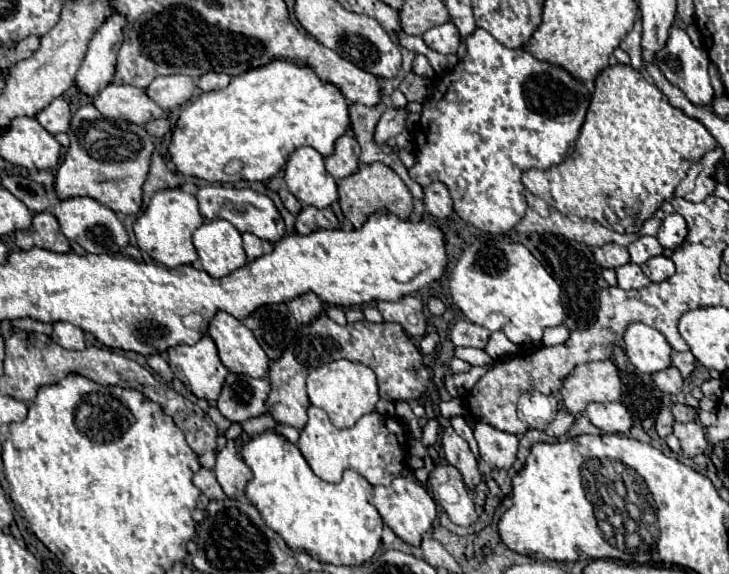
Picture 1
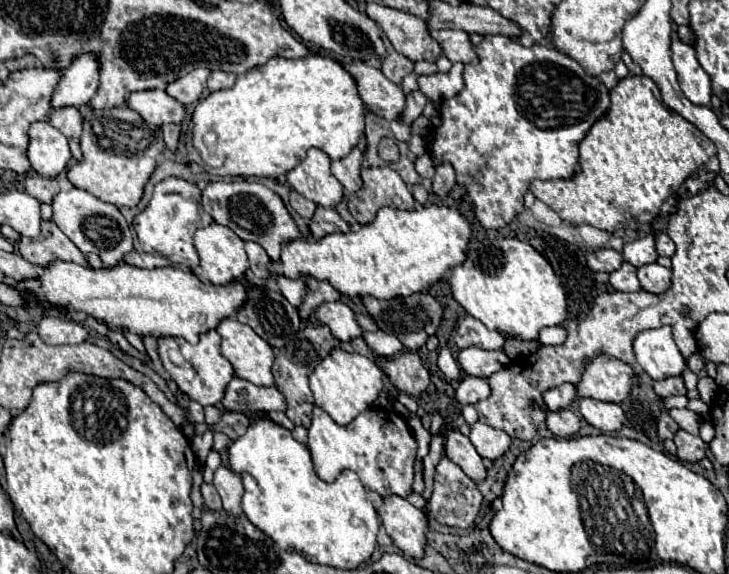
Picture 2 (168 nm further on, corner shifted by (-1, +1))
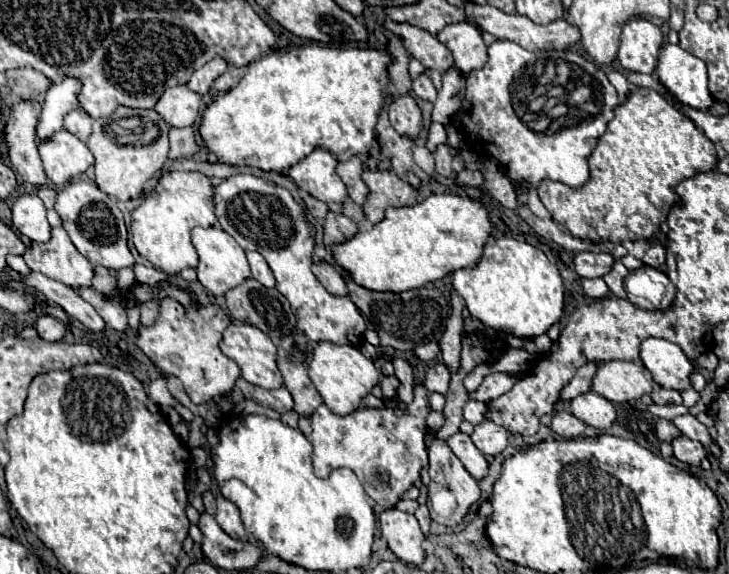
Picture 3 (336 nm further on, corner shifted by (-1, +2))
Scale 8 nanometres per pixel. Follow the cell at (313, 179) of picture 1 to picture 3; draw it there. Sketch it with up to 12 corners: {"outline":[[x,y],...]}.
{"outline":[[315,149],[289,169],[297,187],[319,201],[343,203],[337,159]]}

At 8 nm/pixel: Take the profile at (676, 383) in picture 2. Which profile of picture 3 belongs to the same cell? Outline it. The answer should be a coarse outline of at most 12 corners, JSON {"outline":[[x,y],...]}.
{"outline":[[655,385],[651,399],[657,405],[679,405],[681,393]]}

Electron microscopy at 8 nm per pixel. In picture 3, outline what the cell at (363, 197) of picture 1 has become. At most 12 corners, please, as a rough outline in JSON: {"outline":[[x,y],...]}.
{"outline":[[365,171],[363,209],[371,223],[387,207],[419,201],[419,193],[393,171]]}

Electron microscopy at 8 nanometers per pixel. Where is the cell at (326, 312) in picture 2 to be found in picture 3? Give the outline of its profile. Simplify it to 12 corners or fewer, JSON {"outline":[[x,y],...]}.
{"outline":[[255,175],[215,187],[215,215],[259,251],[311,341],[361,345],[365,319],[311,273],[313,229]]}

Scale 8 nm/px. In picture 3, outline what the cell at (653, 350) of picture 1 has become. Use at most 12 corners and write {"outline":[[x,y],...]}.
{"outline":[[649,337],[641,361],[665,389],[691,389],[693,363],[671,341]]}

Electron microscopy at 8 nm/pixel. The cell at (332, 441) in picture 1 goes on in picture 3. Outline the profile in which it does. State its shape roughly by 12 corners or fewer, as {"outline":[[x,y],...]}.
{"outline":[[429,391],[407,409],[311,415],[313,469],[395,507],[427,459]]}

